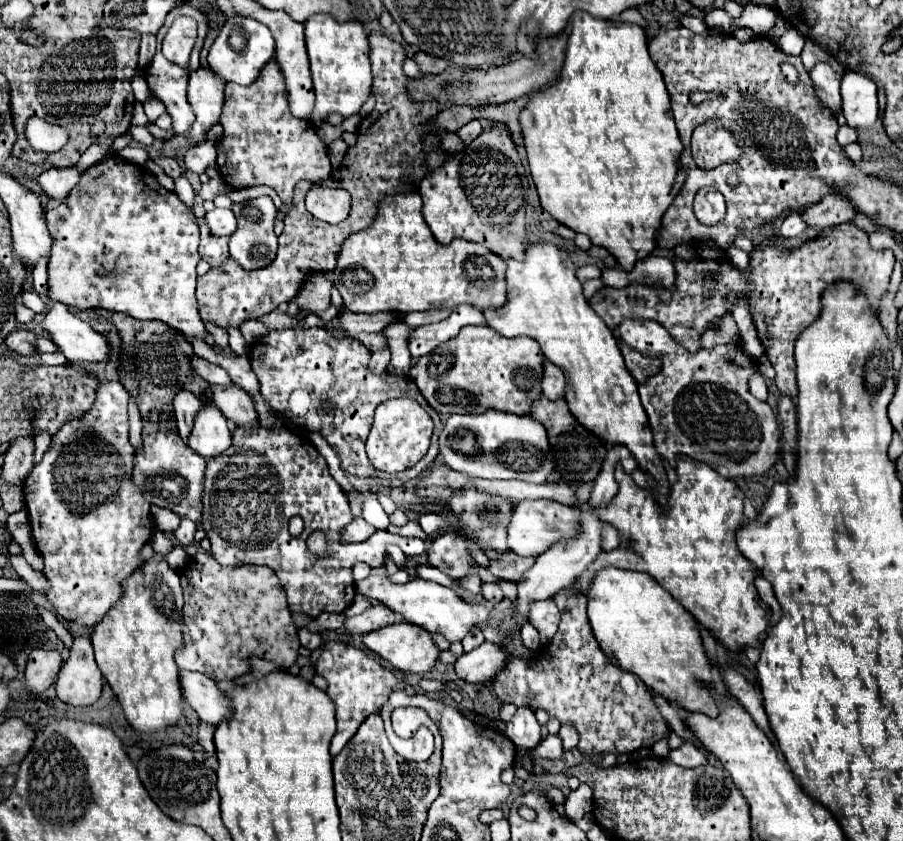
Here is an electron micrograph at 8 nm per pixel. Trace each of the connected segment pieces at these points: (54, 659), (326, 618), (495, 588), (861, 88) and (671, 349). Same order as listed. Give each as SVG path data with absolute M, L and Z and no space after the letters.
M36 648L28 656L26 664L26 686L32 694L42 694L46 692L58 676L58 670L62 666L64 658L60 652L54 650L42 650Z
M322 614L320 618L312 620L308 624L308 630L312 632L322 632L322 630L328 630L328 628L340 628L344 624L344 614Z
M484 584L484 586L482 586L482 596L484 596L488 602L496 604L496 602L502 600L502 590L500 590L498 584Z
M846 72L840 86L842 114L846 124L856 130L870 130L878 120L878 98L876 84L864 74Z
M624 318L614 328L614 336L644 356L660 358L660 370L640 384L638 392L646 414L660 414L662 444L658 444L658 454L662 458L674 464L676 454L686 454L706 462L724 478L766 474L778 460L780 434L776 416L766 402L756 400L748 390L748 380L758 374L758 366L744 350L740 336L710 350L690 352L662 324L640 318Z

